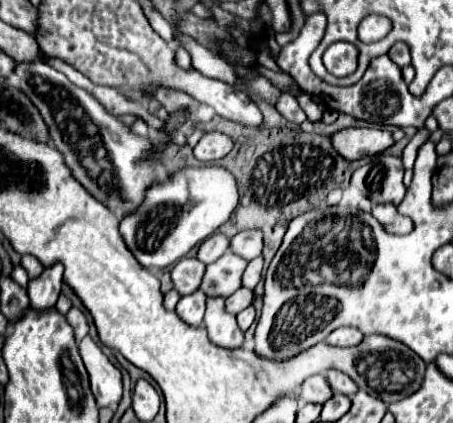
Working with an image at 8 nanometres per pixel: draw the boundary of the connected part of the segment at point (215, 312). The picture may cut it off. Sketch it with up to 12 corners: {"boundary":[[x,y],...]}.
{"boundary":[[209,297],[205,327],[209,339],[227,349],[243,345],[225,297]]}

